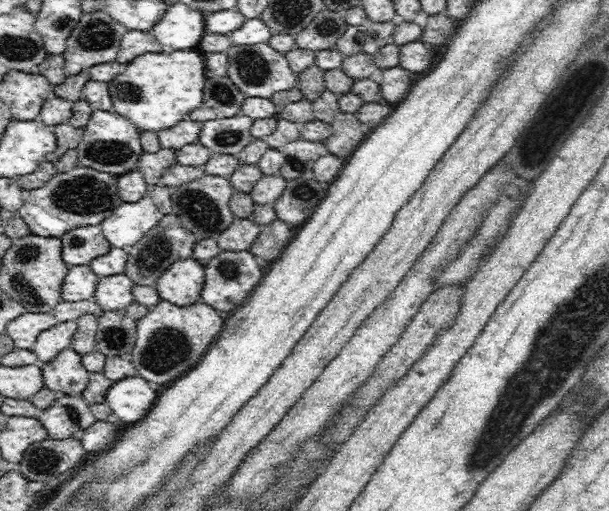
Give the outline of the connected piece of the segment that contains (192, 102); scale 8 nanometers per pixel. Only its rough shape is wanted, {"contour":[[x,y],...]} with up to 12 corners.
{"contour":[[201,51],[148,52],[109,83],[141,130],[200,107]]}

